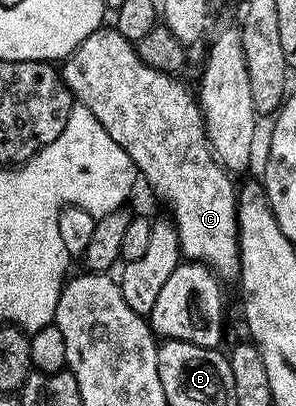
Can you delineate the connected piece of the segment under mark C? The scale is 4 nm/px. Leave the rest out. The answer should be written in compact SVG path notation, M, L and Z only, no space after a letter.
M101 28L93 32L90 36L86 36L86 40L82 40L82 44L78 44L78 48L73 54L68 55L62 62L62 73L64 83L71 90L73 99L84 109L89 110L92 115L102 124L102 128L106 128L106 132L110 132L110 140L114 140L114 144L118 144L130 156L132 165L137 171L148 181L148 186L169 206L170 217L172 223L176 225L178 232L178 240L180 241L180 253L185 259L193 262L203 262L204 265L211 268L216 273L216 277L221 280L239 279L240 277L240 245L238 244L238 220L236 219L236 199L238 197L237 187L232 187L229 171L220 165L217 157L212 152L211 146L208 144L208 133L204 127L204 114L200 110L200 104L197 95L184 82L179 82L179 77L162 72L158 68L150 68L150 64L146 64L138 56L136 47L126 36L122 36L122 32L118 32L115 28Z

